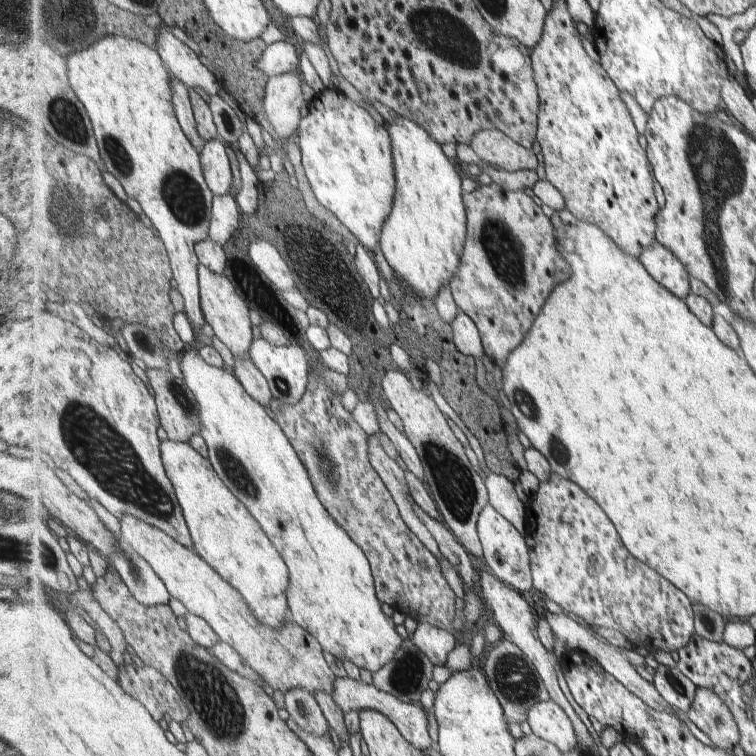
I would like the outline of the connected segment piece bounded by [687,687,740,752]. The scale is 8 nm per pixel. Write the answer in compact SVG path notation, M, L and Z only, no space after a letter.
M698 688L687 717L719 749L731 752L737 744L740 745L740 731L731 710L710 689Z

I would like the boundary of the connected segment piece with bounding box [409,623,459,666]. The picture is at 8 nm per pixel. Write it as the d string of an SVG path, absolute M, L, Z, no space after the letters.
M419 623L409 638L432 661L433 666L444 666L447 654L459 644L456 632L439 629L428 623Z

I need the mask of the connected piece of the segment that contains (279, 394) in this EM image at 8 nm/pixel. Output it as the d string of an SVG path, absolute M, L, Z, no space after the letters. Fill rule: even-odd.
M256 338L251 346L251 360L259 368L270 385L273 397L289 405L298 404L306 394L310 383L309 361L311 355L305 354L301 346L288 344L287 346L275 346L267 340Z

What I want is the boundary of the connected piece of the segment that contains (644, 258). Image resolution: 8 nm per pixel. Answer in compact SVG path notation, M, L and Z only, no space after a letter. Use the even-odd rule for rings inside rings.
M661 242L645 247L640 255L640 262L663 287L673 292L678 298L688 298L692 293L690 272L687 271L682 260Z

